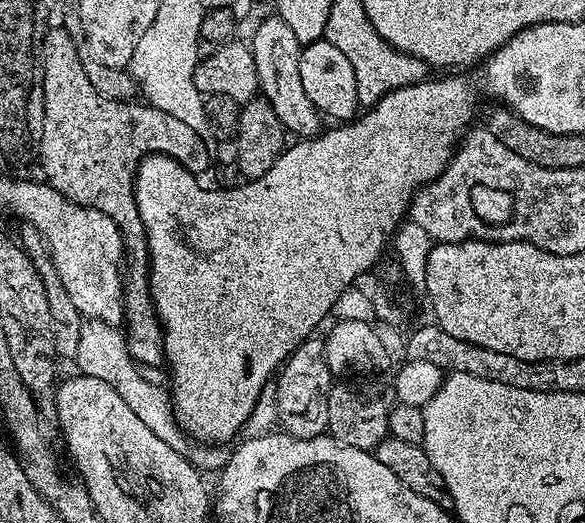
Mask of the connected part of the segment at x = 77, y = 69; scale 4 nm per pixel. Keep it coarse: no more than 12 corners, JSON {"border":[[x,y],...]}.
{"border":[[65,28],[42,40],[46,184],[138,210],[162,153],[195,175],[207,138],[149,103],[98,94]]}

